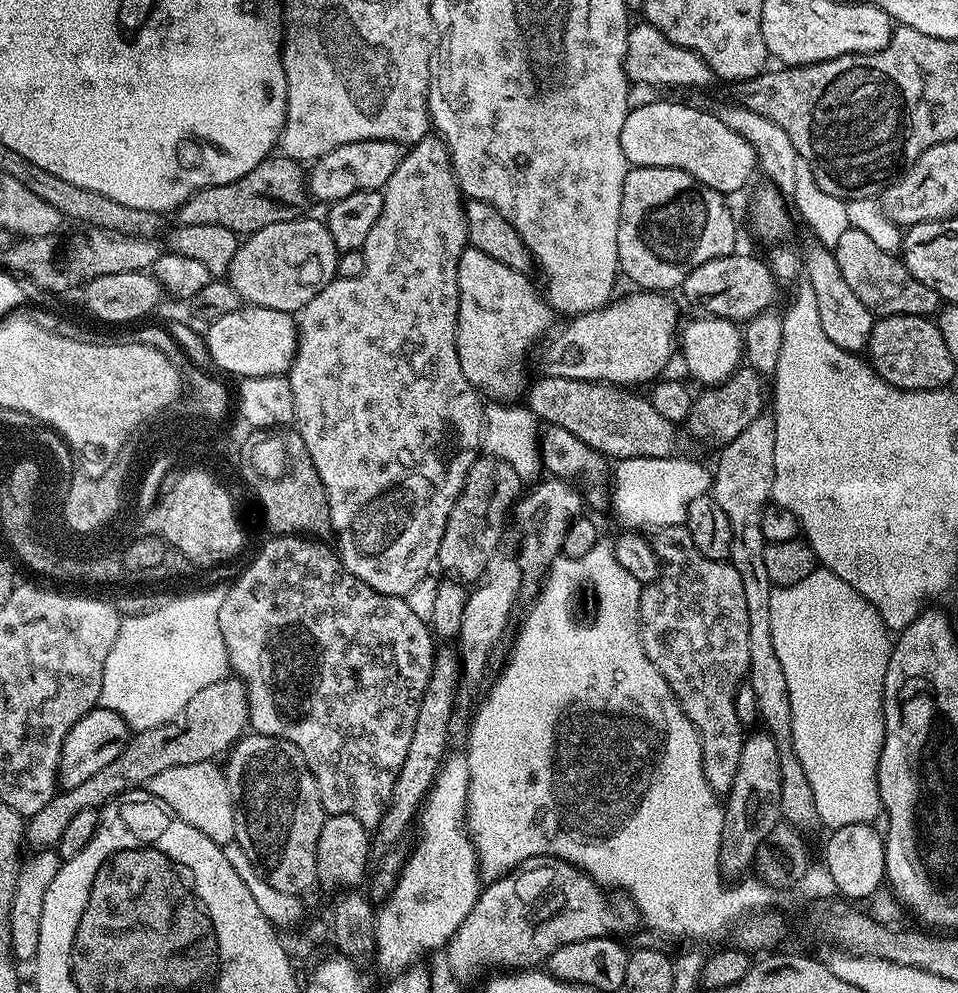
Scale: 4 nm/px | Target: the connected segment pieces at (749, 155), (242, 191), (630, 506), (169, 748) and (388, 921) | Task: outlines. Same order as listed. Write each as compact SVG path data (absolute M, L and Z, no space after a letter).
M656 100L653 104L640 104L637 108L635 105L629 111L626 122L622 122L622 150L628 156L629 165L638 168L677 168L721 194L738 191L758 172L756 152L742 134L734 133L709 111L702 112L688 104L675 104L672 100Z
M273 154L250 174L242 174L234 182L222 186L210 186L194 193L178 209L180 224L190 226L226 226L237 234L251 234L262 226L274 226L274 222L286 222L301 215L300 207L309 203L310 193L306 187L306 172L301 161Z
M679 455L672 457L664 457L664 458L644 458L644 457L634 457L629 460L619 461L615 465L614 475L610 480L610 508L611 511L616 511L616 516L621 520L625 525L623 526L628 530L648 530L644 528L652 528L651 530L663 530L665 528L675 528L677 526L684 524L684 519L686 518L686 514L688 513L688 504L690 502L694 502L694 498L698 498L699 496L709 495L710 489L712 487L712 482L714 479L713 473L711 471L708 472L703 468L702 465L699 464L696 460L684 460L688 458L681 458Z
M229 674L214 682L214 686L198 690L198 694L194 694L194 698L186 702L186 706L173 720L145 732L135 733L122 750L122 754L118 754L118 758L110 762L110 766L102 766L98 774L86 778L86 782L81 782L78 786L57 791L56 796L50 798L50 802L46 802L42 810L38 810L38 814L27 817L24 825L27 847L32 850L55 849L67 823L81 810L99 810L123 792L147 785L148 780L162 770L203 760L215 761L218 756L223 757L232 745L245 735L248 727L248 695L243 682L235 675Z
M449 751L418 812L420 833L416 836L416 845L408 861L399 865L396 885L383 897L381 904L384 905L374 912L374 960L387 974L399 974L413 967L423 952L443 949L466 914L474 910L474 902L478 902L482 877L466 823L469 790L467 755L463 751Z

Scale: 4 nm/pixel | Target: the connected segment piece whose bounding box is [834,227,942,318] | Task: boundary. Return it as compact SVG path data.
M850 227L843 234L835 246L838 270L842 270L842 278L850 285L850 290L858 294L862 306L866 306L877 317L881 316L926 316L929 318L937 315L942 301L940 296L930 290L930 286L918 282L906 270L903 259L899 255L878 250L874 242L862 230Z

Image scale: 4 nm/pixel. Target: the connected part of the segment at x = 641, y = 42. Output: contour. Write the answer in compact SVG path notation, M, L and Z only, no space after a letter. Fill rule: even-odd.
M647 22L633 23L628 30L628 41L626 42L626 58L624 59L624 69L629 81L633 85L649 84L652 88L704 88L714 80L712 68L694 50L686 50L670 38L663 36L652 24Z

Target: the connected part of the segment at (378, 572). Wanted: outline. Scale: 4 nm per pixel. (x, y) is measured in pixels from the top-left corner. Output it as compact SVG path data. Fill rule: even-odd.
M429 134L417 144L411 145L405 151L402 162L398 162L398 170L390 174L390 182L386 182L382 191L382 214L378 222L374 222L362 249L364 275L357 280L337 279L331 286L314 294L310 302L306 302L304 309L298 313L296 357L286 375L294 394L294 428L300 433L302 442L306 442L306 450L310 450L310 458L318 470L318 478L322 478L322 486L328 499L328 513L332 519L330 528L333 533L336 531L337 536L334 548L344 568L350 570L350 574L362 578L366 586L382 594L407 597L408 592L414 590L414 586L418 586L418 582L429 575L428 567L437 563L436 555L440 549L442 534L446 530L448 515L450 510L454 510L454 502L464 489L466 474L470 466L474 466L482 448L485 405L480 404L481 393L466 378L466 374L462 374L462 366L458 366L458 262L464 249L469 247L469 242L464 200L444 141L435 134Z

